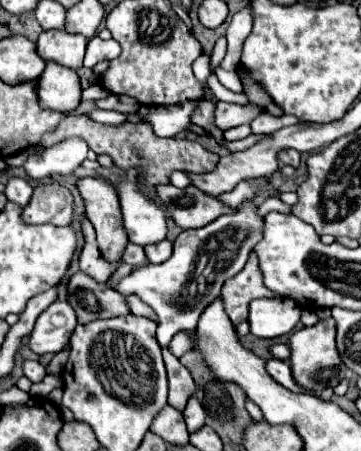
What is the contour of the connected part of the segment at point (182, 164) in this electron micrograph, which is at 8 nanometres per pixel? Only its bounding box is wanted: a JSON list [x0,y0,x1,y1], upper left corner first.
[36,114,218,188]

